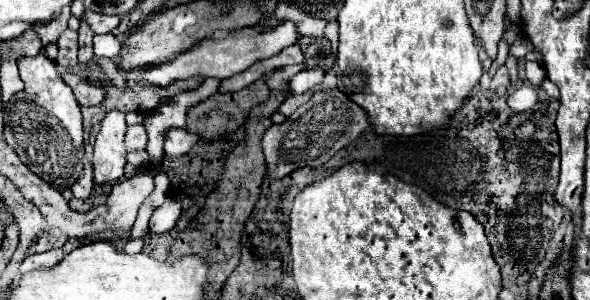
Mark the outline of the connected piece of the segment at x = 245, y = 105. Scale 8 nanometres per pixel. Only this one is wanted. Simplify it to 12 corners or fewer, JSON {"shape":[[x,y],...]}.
{"shape":[[266,76],[188,110],[188,130],[218,140],[270,96]]}

